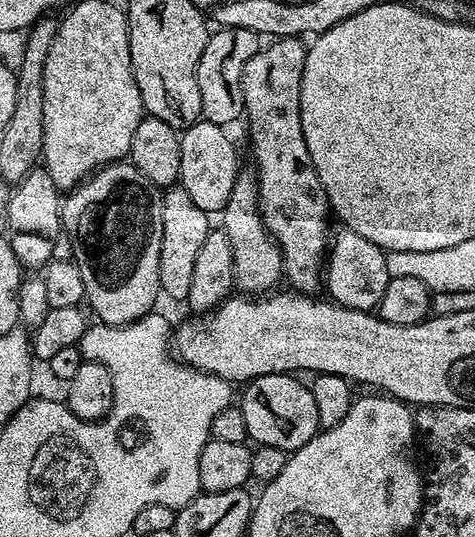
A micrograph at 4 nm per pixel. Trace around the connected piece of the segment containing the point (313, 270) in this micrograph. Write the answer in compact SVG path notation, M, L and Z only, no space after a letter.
M290 36L284 40L272 39L268 46L260 47L249 62L245 62L243 83L243 110L247 128L251 131L251 156L255 159L253 171L259 178L259 213L263 215L269 234L277 242L283 255L285 280L294 291L308 294L321 284L321 269L325 264L325 253L329 248L327 195L317 178L313 158L309 158L309 146L305 146L305 134L301 130L301 78L307 57L308 45L302 39Z

